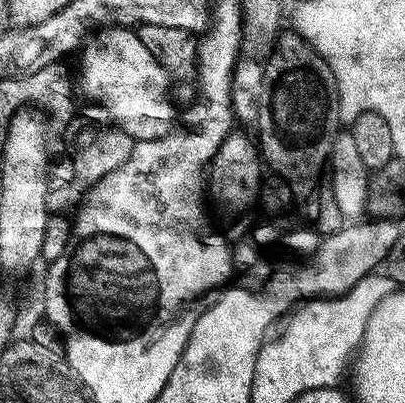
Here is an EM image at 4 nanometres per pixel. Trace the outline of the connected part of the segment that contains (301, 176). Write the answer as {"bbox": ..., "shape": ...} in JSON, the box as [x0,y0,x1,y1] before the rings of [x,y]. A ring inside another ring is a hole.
{"bbox":[258,33,345,237],"shape":[[[286,33],[280,34],[278,36],[277,42],[274,44],[273,49],[275,49],[275,56],[266,64],[265,67],[265,82],[263,85],[263,97],[259,101],[259,113],[258,113],[258,123],[260,127],[258,142],[261,144],[261,155],[265,160],[266,166],[271,167],[278,178],[284,179],[285,182],[291,186],[293,193],[295,194],[296,204],[301,208],[303,206],[303,215],[308,219],[309,222],[315,223],[311,224],[314,230],[318,232],[320,236],[326,237],[329,235],[334,235],[337,231],[342,231],[345,226],[345,220],[341,209],[337,209],[337,197],[333,193],[331,188],[331,172],[329,170],[331,166],[331,154],[335,151],[335,139],[339,134],[341,134],[340,128],[335,128],[338,123],[341,123],[341,112],[339,110],[339,86],[337,81],[333,77],[333,69],[329,69],[329,65],[322,59],[319,54],[314,51],[314,49],[302,39],[297,33],[290,33],[291,35],[286,35]]]}

